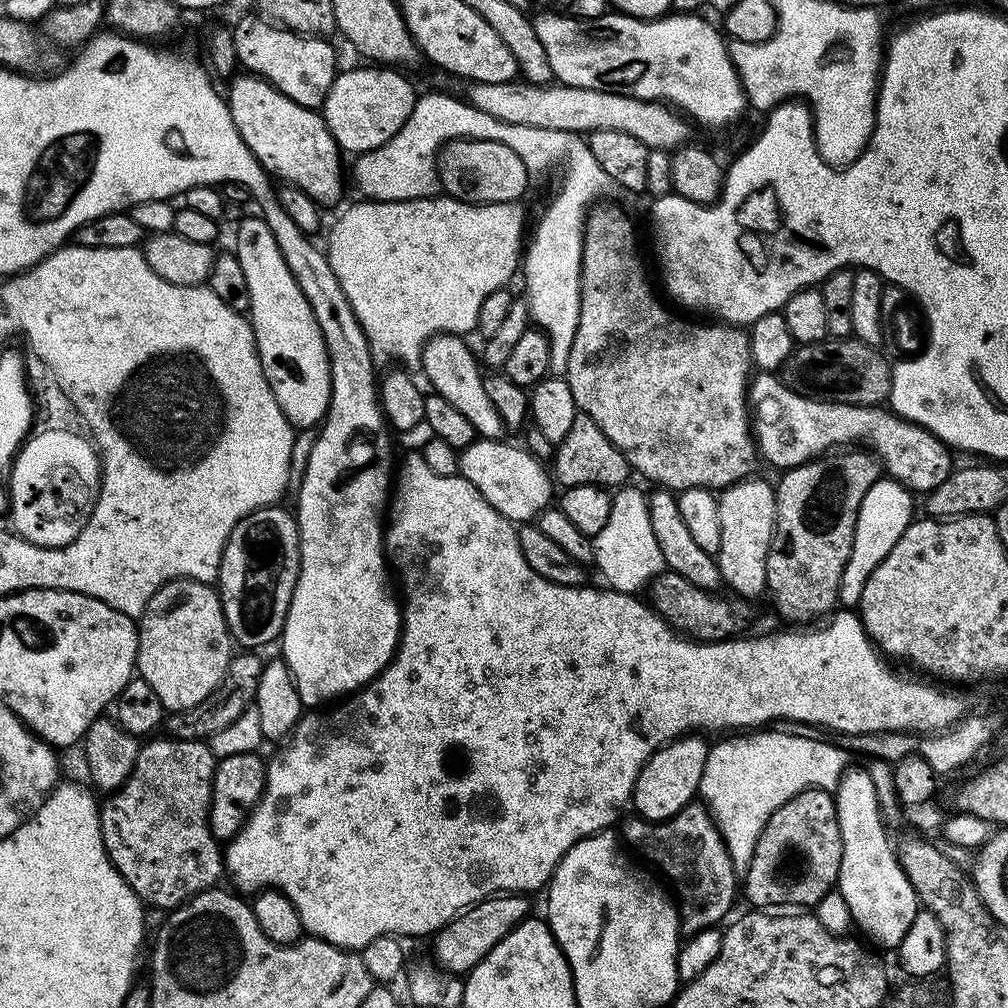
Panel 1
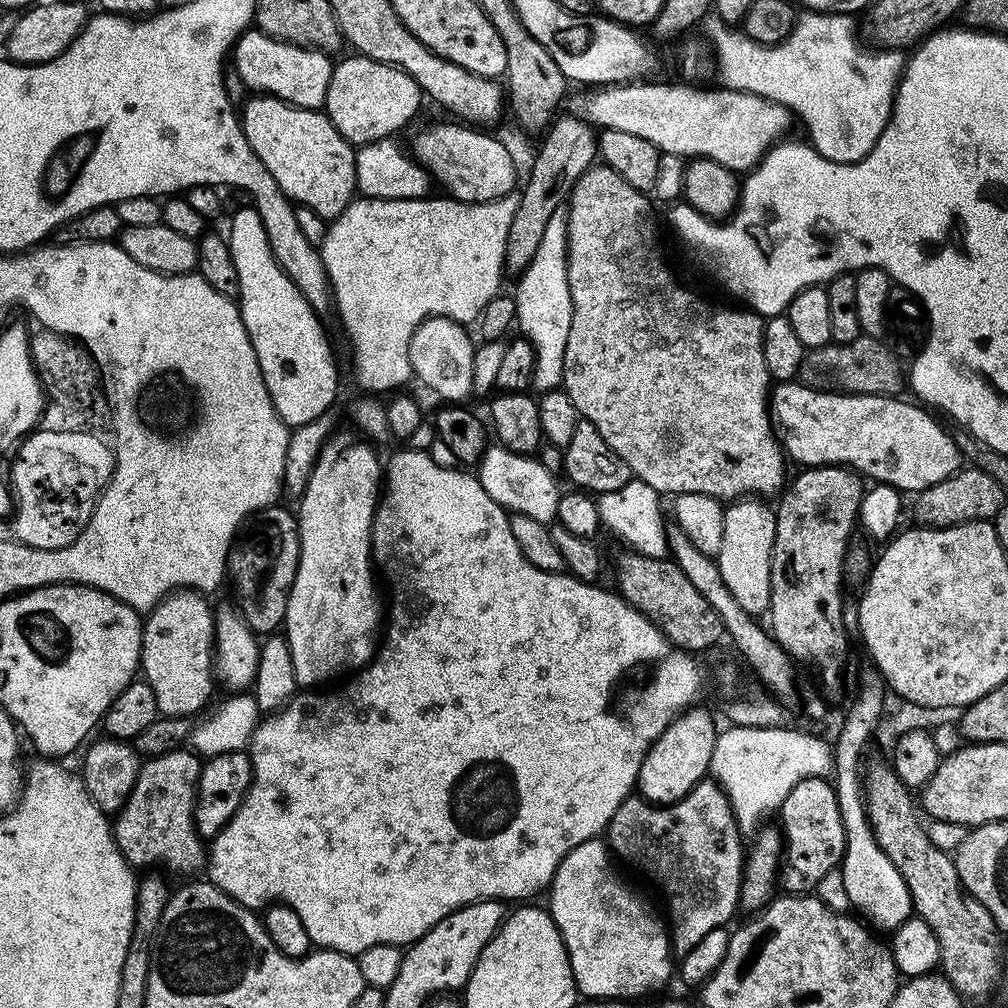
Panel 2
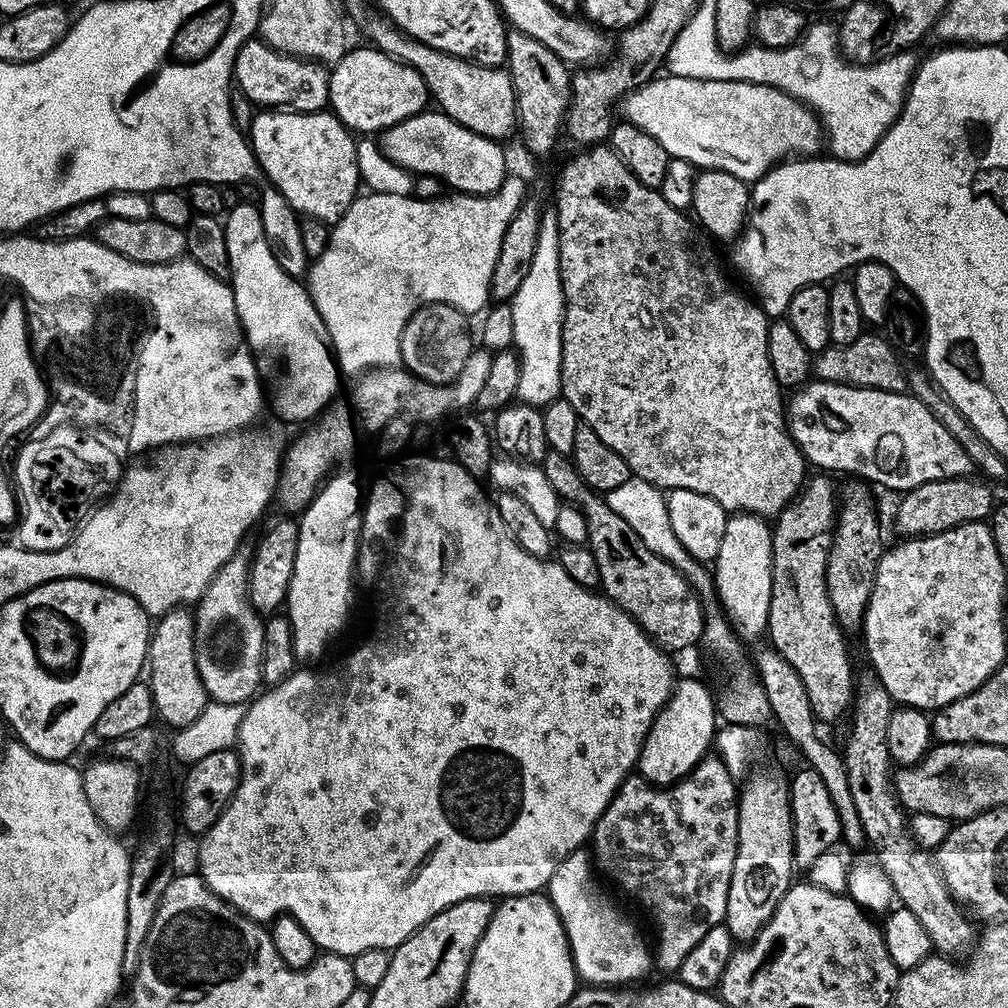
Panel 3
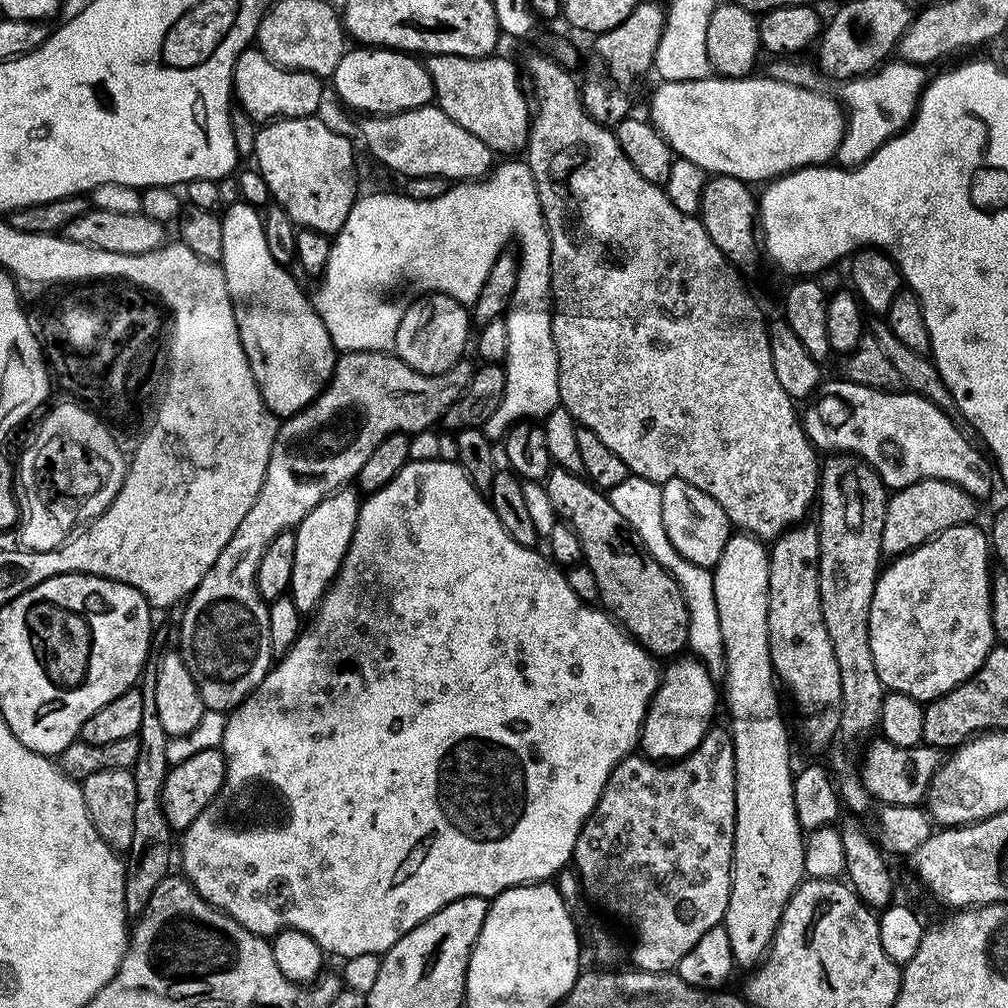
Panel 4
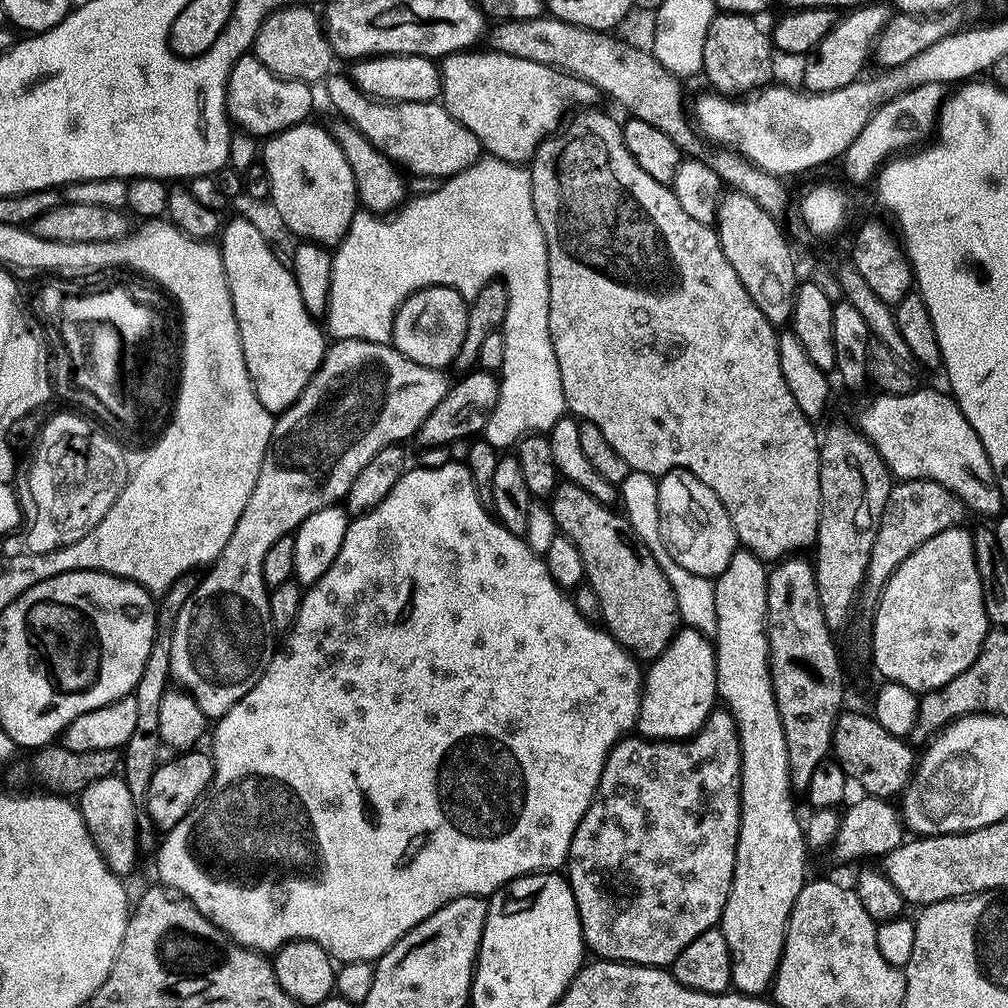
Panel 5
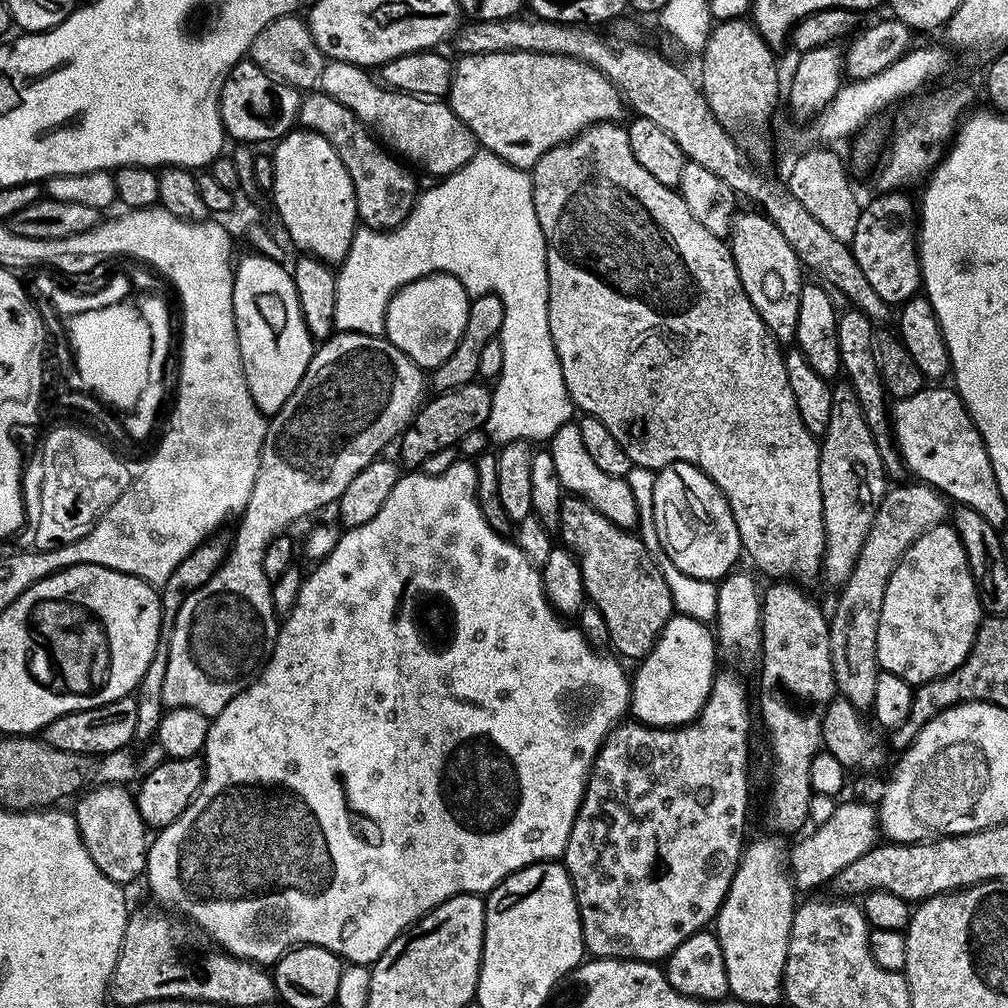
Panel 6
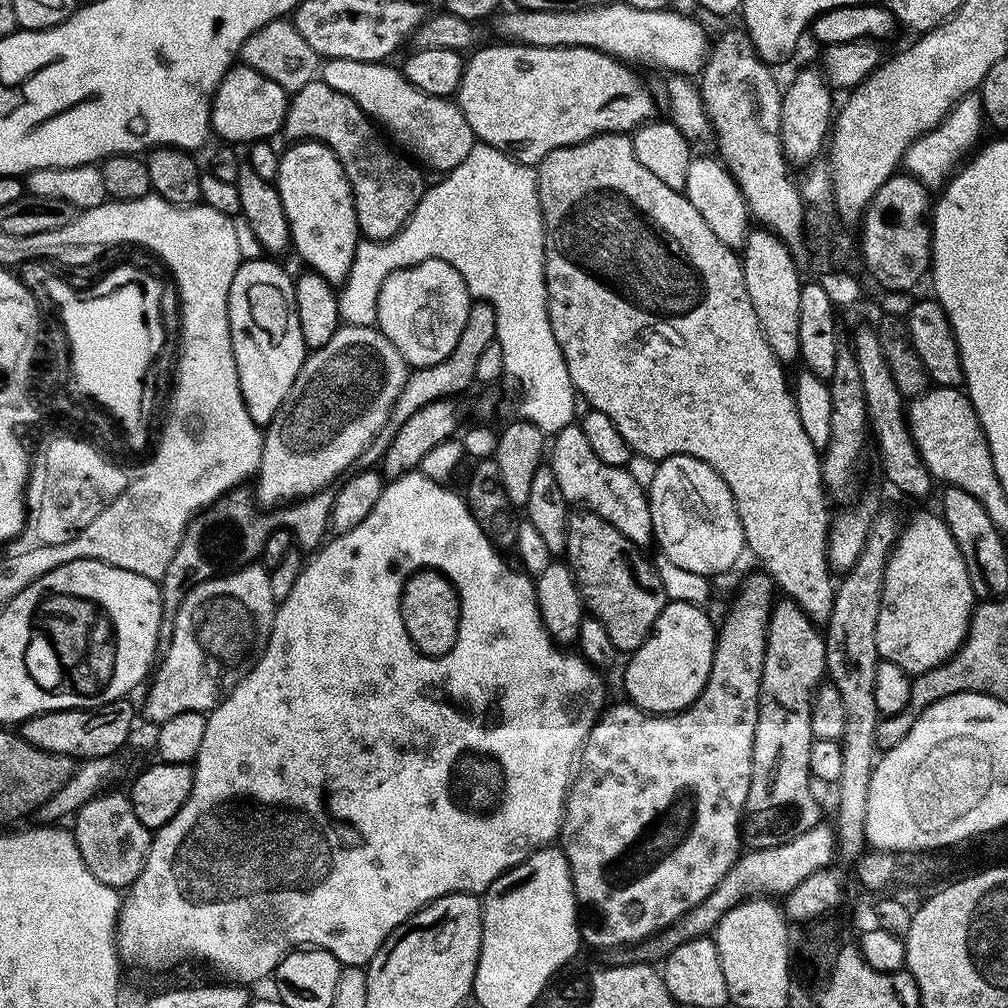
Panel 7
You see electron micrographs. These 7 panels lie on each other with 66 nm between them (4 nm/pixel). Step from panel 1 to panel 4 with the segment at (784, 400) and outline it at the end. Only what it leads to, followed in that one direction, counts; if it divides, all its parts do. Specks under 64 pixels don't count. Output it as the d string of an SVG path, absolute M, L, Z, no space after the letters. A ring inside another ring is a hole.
M825 379L814 395L807 401L802 412L804 433L813 448L824 454L855 454L867 462L882 478L885 488L895 490L905 488L919 480L945 480L970 494L977 502L992 492L994 484L994 468L989 457L983 451L979 452L970 441L964 437L964 432L957 421L952 420L934 402L926 402L926 398L915 396L913 392L879 392L853 380Z

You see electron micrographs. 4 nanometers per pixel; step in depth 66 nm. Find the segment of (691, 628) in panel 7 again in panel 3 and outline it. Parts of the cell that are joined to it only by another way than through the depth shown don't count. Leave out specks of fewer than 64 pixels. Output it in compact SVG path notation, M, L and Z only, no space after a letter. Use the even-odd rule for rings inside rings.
M700 680L675 681L672 693L660 713L657 714L650 730L644 739L638 761L639 775L657 786L671 786L677 784L682 778L689 776L698 766L698 762L709 755L718 731L718 713L712 689L707 683Z

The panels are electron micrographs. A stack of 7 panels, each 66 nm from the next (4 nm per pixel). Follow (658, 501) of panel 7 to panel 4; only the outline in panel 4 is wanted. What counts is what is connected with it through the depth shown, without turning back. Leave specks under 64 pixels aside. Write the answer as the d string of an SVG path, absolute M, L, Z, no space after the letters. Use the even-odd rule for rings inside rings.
M682 478L668 480L662 485L662 522L666 522L666 534L670 534L670 542L686 562L694 562L694 566L715 569L722 558L722 550L730 535L730 525L722 506L710 494L698 490L698 486L690 486Z

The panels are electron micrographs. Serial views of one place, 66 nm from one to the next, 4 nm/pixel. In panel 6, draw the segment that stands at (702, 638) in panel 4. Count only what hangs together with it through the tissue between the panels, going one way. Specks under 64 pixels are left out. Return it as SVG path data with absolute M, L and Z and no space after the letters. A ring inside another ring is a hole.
M634 466L629 470L626 479L630 486L630 494L634 496L634 502L640 515L640 523L638 525L639 538L646 546L650 558L654 558L654 566L658 566L662 578L666 578L666 586L670 586L670 598L672 599L673 609L681 616L689 616L695 620L705 622L715 621L716 611L718 610L717 585L710 580L699 580L698 578L690 578L690 574L682 574L682 570L678 570L678 566L674 566L674 562L670 562L670 558L664 553L664 547L658 538L658 530L652 521L656 472L651 468L638 468Z

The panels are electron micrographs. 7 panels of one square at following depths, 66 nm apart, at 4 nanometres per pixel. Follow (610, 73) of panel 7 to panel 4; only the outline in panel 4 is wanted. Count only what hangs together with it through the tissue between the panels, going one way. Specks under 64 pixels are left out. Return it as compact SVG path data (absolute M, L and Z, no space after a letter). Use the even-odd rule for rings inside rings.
M501 54L490 56L479 56L478 58L466 58L465 56L428 56L426 63L428 73L432 79L432 91L434 93L435 107L440 108L462 130L470 130L474 138L486 142L486 146L493 154L508 152L504 154L516 154L528 143L528 129L530 127L530 96L520 85L522 72L515 68L506 57Z

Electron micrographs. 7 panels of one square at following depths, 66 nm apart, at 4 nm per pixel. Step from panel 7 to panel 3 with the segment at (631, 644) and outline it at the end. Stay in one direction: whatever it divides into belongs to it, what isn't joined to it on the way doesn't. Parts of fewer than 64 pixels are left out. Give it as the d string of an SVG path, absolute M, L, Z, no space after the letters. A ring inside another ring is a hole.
M550 450L542 467L561 501L575 504L586 518L586 546L598 561L603 595L613 600L623 612L630 614L640 629L665 652L675 654L695 644L697 647L704 634L704 605L687 578L677 568L670 566L670 562L654 554L654 550L650 550L646 542L642 542L642 538L630 530L630 522L610 510L607 499L601 493L593 492L586 482L582 482L582 474L578 474L569 453Z

